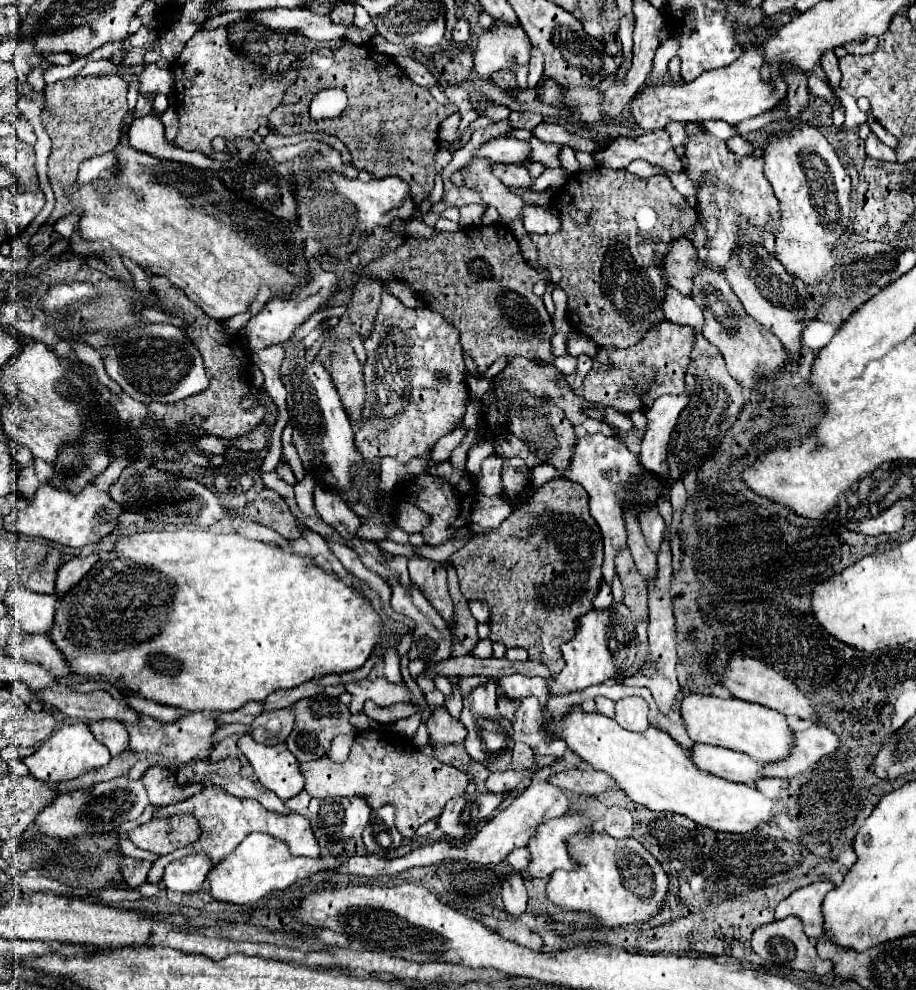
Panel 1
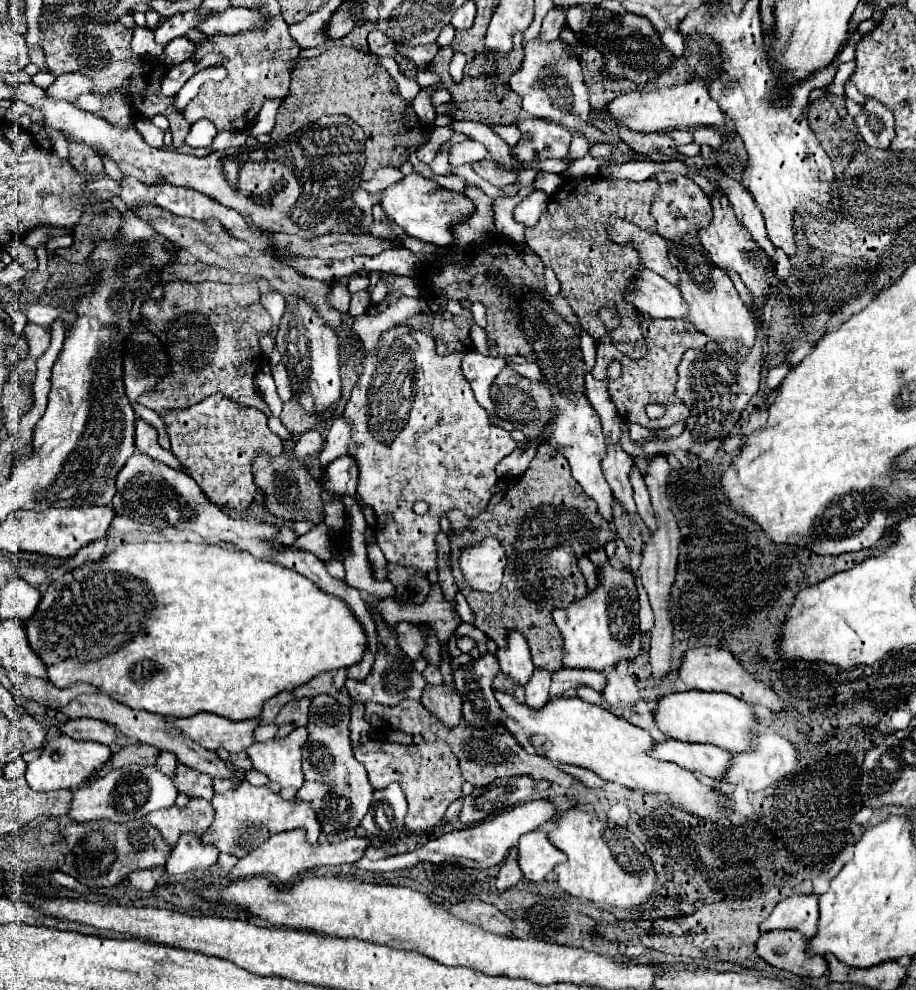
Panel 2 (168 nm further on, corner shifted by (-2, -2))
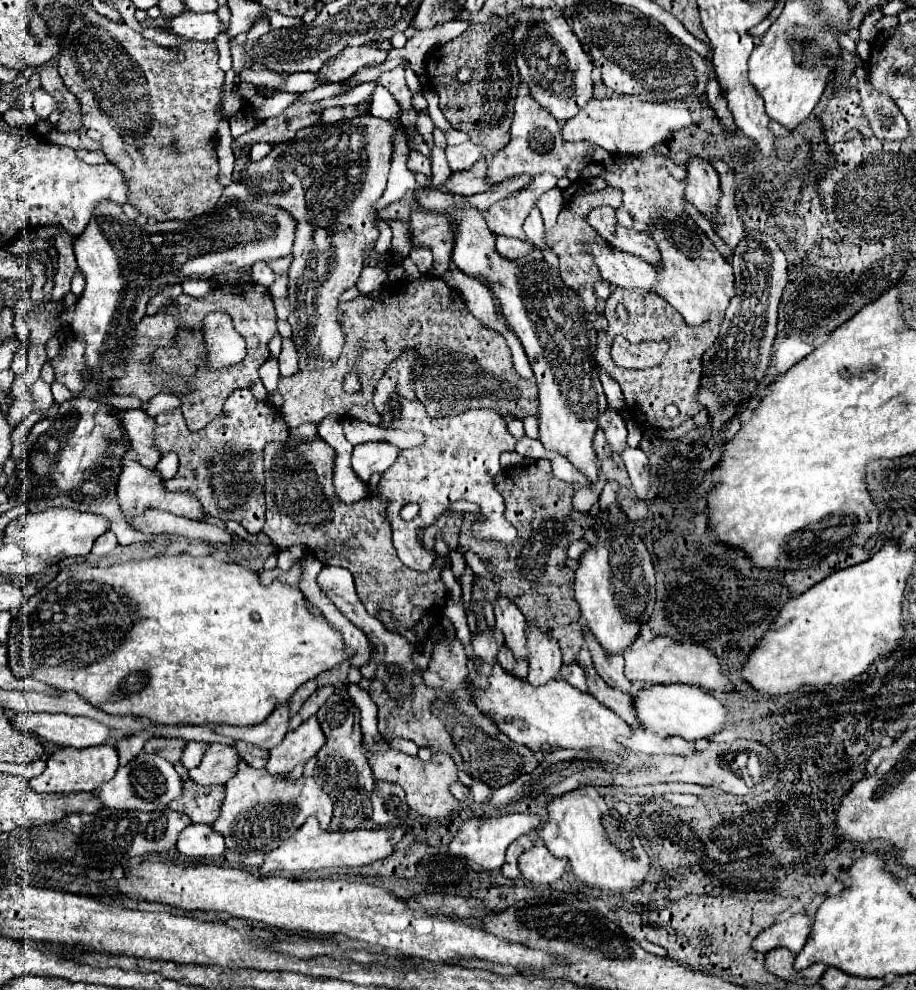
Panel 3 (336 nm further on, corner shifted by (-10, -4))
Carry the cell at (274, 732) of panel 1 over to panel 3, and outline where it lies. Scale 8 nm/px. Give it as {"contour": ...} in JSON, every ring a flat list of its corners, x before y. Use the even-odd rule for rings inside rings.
{"contour":[[331,685,319,687,319,689,317,689,317,691,303,703,303,707,301,707,301,711,299,711,299,715,303,717,303,721,307,721,309,717,313,717,331,693,333,693,333,687,331,687]]}

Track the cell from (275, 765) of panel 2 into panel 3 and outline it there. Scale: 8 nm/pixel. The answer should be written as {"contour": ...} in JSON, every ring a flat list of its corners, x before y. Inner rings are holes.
{"contour":[[317,717,307,719,295,731,289,731,285,739,269,751,269,761,265,765,267,773,271,775,291,775,291,771,299,765,307,765,309,759,317,755,323,747,325,737,319,729]]}

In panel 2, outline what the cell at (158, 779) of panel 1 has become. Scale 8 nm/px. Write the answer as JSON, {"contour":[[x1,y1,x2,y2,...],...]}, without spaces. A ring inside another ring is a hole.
{"contour":[[181,763,177,765,173,783,179,793,187,793,189,797,201,797,207,801,211,801,213,797,213,779,199,771,191,771,191,767,187,767,187,773,185,773,185,767]]}

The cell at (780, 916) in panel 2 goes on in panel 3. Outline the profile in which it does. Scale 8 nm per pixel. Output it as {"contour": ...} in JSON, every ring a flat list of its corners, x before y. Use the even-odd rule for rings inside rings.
{"contour":[[805,911,793,913,785,921,775,923,765,931,761,931,753,941,753,947,761,953,767,953,775,947,787,947,797,955,805,947,811,927,813,927,813,915]]}

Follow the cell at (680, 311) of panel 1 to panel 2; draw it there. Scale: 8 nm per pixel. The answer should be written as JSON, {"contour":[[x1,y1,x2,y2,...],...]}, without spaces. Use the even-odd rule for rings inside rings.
{"contour":[[639,269,639,275,635,275,635,283,627,289,625,299,651,317,687,317,687,303,683,301,679,289,649,269]]}

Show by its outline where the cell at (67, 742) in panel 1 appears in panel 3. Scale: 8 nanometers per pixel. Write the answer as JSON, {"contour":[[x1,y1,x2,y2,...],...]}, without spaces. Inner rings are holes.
{"contour":[[111,745,75,749,75,747,59,747,55,749,49,759,47,767,41,775,29,781,31,789,37,793,73,793,73,791,95,791,99,785,115,777,119,763,117,763,117,749]]}

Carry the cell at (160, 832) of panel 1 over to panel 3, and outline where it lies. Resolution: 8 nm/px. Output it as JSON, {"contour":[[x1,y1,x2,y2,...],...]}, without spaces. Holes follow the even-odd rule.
{"contour":[[187,783,183,797,173,801,169,807,177,813,185,813,193,823,213,825,213,821,221,813,223,801,223,787,219,789,203,789,195,783]]}

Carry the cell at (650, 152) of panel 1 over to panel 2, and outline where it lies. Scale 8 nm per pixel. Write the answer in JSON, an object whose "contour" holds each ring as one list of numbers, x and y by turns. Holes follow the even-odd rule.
{"contour":[[539,37,523,43,525,57,521,67,511,77,511,89,523,99,523,113,543,117,547,121,565,125,567,129,581,131,591,143,603,141,603,131,587,129,587,119,591,115,589,105,589,91,583,81,583,71,579,59,571,55,569,43,563,39,555,39,551,43,541,41]]}

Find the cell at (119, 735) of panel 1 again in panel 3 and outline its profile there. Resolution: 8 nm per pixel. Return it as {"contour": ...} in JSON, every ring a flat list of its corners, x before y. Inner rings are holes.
{"contour":[[19,713,15,717,15,727,27,733,35,733,45,741,61,747,85,749,93,745,103,745,109,739,111,729,89,717,71,715,49,715,49,713]]}

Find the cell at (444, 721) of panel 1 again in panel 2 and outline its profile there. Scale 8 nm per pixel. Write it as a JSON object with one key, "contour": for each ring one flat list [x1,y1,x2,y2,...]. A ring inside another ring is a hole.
{"contour":[[441,683,437,687,429,685,423,689,423,695,421,695,421,703,433,713,437,715,445,725,457,725,461,721,461,697,459,693]]}

